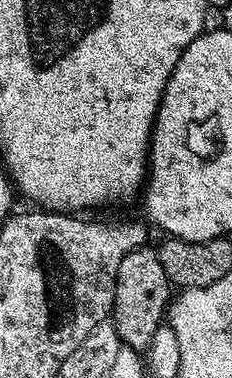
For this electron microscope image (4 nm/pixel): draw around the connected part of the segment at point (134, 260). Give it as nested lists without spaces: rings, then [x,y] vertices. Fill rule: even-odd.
[[[147,245],[136,249],[128,253],[124,261],[120,261],[120,269],[116,273],[112,322],[116,333],[127,348],[131,347],[139,353],[149,348],[158,328],[163,326],[167,318],[168,304],[172,299],[170,291],[172,292],[170,278],[168,273],[164,273],[164,265],[160,265],[160,257],[153,246]]]

